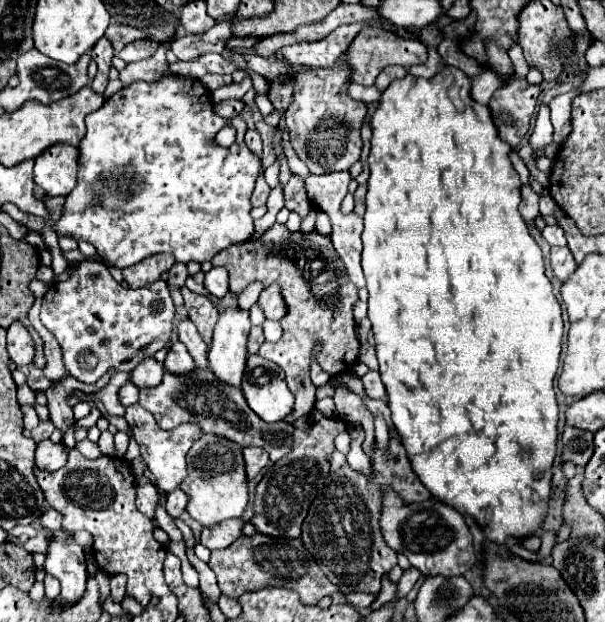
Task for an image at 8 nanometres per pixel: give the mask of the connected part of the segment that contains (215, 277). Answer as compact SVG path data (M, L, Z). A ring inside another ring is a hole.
M213 267L211 271L205 273L205 287L215 295L215 297L225 297L229 291L229 273L225 267Z

